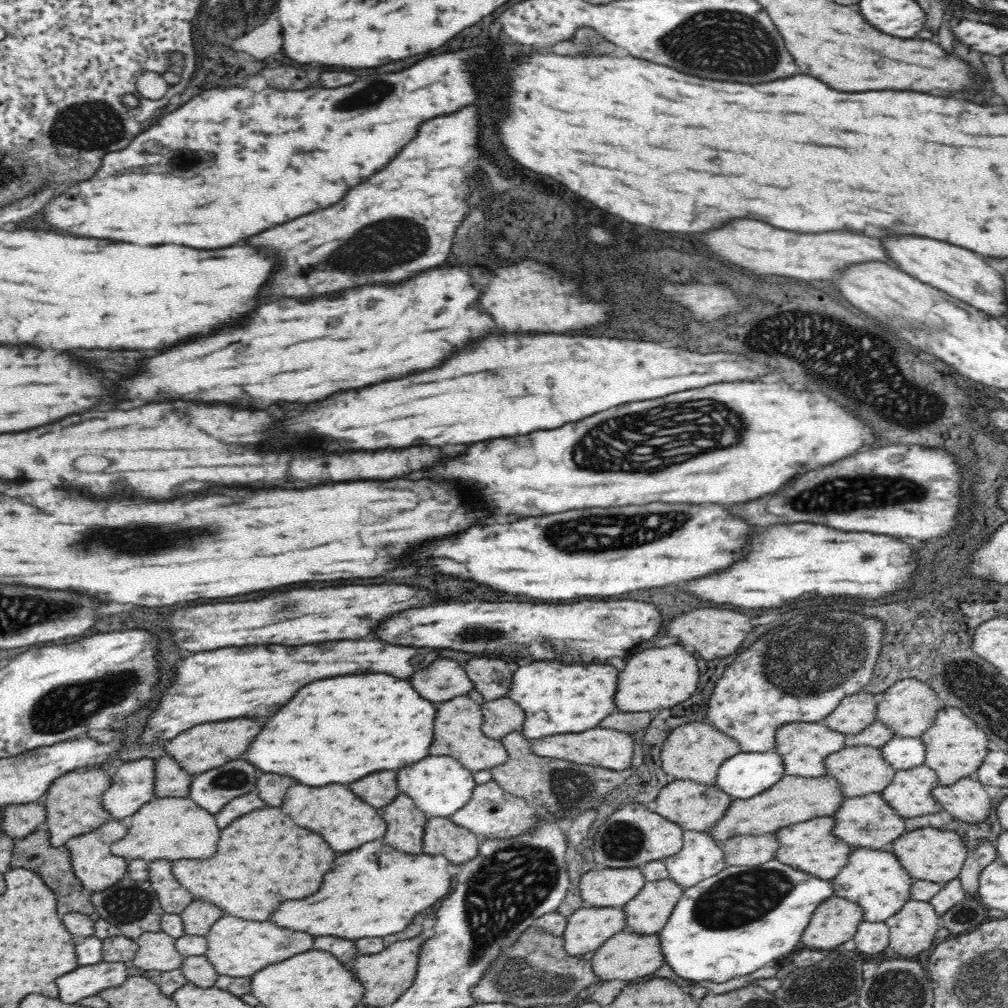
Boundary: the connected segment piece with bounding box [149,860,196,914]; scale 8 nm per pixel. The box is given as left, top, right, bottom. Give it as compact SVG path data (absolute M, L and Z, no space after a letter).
M152 861L149 864L149 881L165 913L180 914L196 899L172 874L172 861Z

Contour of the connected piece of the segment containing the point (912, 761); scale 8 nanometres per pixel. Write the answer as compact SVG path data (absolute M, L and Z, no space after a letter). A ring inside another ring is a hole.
M894 737L881 746L883 758L894 770L908 770L925 764L926 749L921 737Z

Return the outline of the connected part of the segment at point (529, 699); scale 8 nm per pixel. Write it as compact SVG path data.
M560 662L520 664L514 671L509 697L526 714L521 732L528 739L546 738L555 734L584 732L599 726L619 710L615 696L620 676L614 666L584 664L566 666Z

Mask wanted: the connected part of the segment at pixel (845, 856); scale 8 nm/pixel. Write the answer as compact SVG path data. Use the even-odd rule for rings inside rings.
M824 815L820 818L808 819L777 830L779 847L776 859L782 864L789 864L804 872L809 872L824 880L833 880L848 864L852 846L834 836L835 817Z

